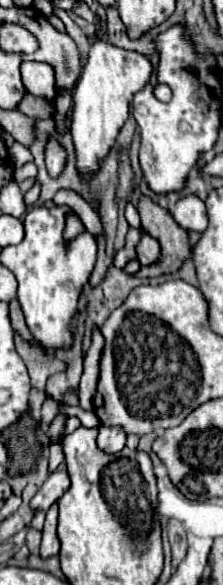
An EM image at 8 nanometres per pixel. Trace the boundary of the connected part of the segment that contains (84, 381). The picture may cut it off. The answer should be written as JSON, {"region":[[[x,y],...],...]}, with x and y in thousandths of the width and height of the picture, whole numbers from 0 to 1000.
{"region":[[[444,566],[417,569],[408,576],[408,597],[381,607],[381,631],[354,658],[354,696],[363,699],[408,699],[417,696],[417,675],[435,672],[435,641],[444,641],[444,610],[462,597],[462,573]]]}

